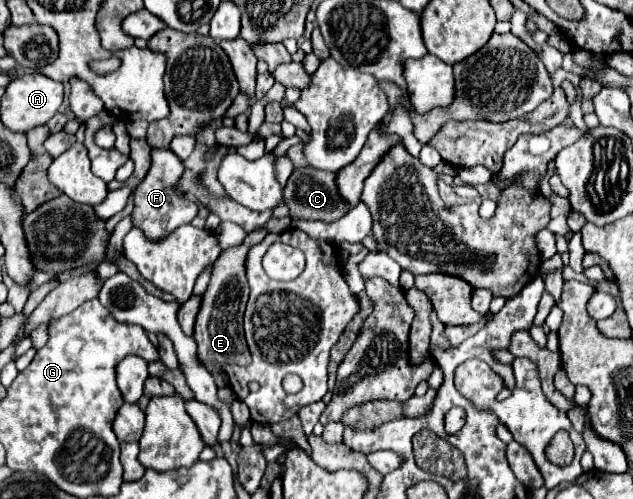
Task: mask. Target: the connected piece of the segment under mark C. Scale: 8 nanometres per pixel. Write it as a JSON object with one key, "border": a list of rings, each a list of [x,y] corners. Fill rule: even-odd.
{"border":[[[308,166],[294,170],[284,190],[284,202],[290,208],[290,216],[304,220],[322,220],[322,222],[334,222],[342,218],[348,212],[348,204],[340,198],[334,180],[336,180],[334,172],[320,172],[318,168],[308,168]]]}

